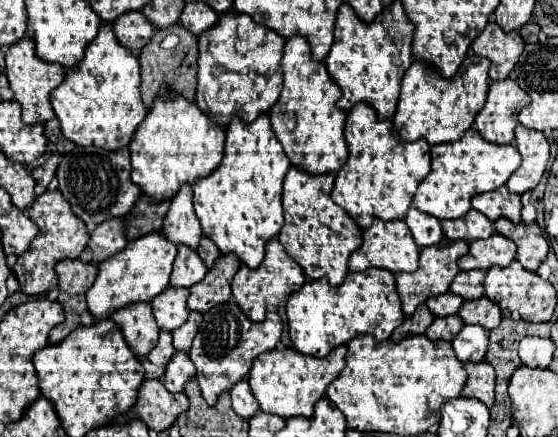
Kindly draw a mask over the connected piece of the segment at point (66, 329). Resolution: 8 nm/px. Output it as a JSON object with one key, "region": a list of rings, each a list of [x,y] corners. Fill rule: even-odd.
{"region":[[[64,259],[58,261],[56,273],[58,273],[58,287],[60,287],[58,301],[64,307],[66,321],[50,331],[50,339],[48,339],[50,343],[64,339],[80,325],[94,323],[94,315],[88,311],[84,295],[88,287],[94,283],[98,275],[98,267],[94,263],[84,263],[80,259]]]}

